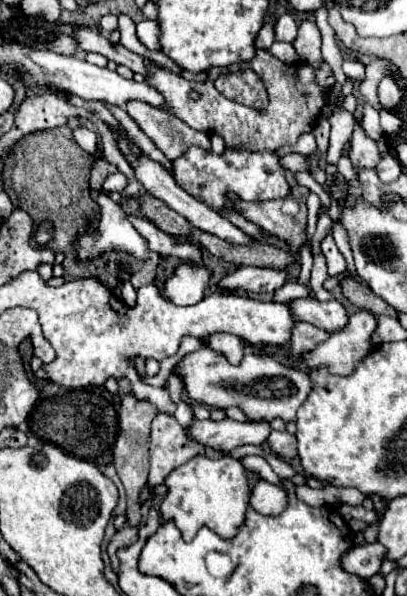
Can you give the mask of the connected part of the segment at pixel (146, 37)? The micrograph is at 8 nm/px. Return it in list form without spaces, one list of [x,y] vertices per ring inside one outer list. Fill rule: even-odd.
[[[141,20],[137,24],[137,36],[149,50],[159,50],[159,22],[157,20]]]

